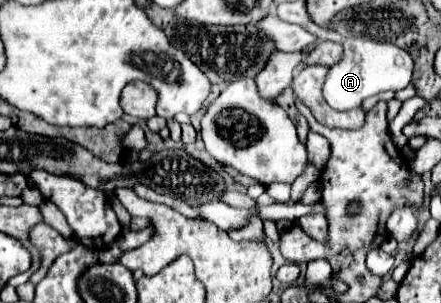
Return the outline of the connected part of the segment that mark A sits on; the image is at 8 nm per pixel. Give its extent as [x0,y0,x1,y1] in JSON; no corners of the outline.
[322,39,412,109]

